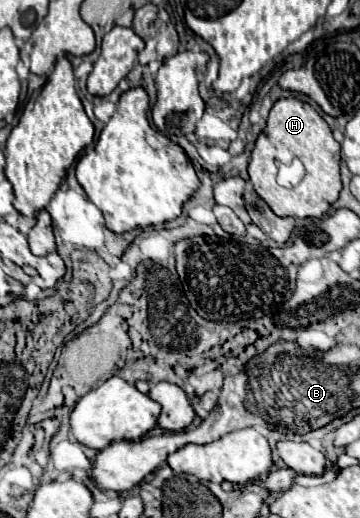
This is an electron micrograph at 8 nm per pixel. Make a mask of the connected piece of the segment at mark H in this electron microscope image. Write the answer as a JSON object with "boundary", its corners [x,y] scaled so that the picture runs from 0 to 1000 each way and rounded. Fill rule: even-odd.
{"boundary":[[[831,189],[769,193],[747,216],[742,243],[719,259],[719,270],[703,286],[703,301],[692,313],[692,340],[708,371],[753,398],[753,405],[769,417],[892,421],[942,382],[947,371],[942,274],[925,266],[914,239],[853,197]],[[769,282],[792,282],[803,286],[808,297],[825,301],[803,319],[775,311],[772,334],[764,324]]]}

